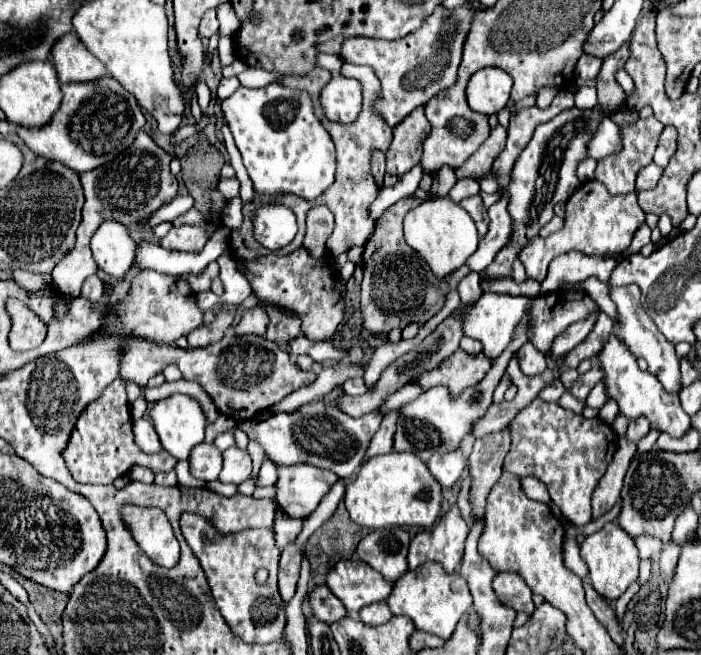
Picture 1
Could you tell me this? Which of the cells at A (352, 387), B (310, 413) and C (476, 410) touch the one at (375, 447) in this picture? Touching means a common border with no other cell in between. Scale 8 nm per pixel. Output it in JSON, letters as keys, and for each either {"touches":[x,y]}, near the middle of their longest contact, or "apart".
{"A":"apart","B":{"touches":[372,438]},"C":{"touches":[395,430]}}

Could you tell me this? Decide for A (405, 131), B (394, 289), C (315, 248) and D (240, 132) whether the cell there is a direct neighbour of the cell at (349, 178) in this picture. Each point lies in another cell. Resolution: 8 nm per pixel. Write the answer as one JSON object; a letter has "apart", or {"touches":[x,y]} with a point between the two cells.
{"A":{"touches":[391,141]},"B":{"touches":[371,233]},"C":{"touches":[333,224]},"D":{"touches":[335,167]}}

